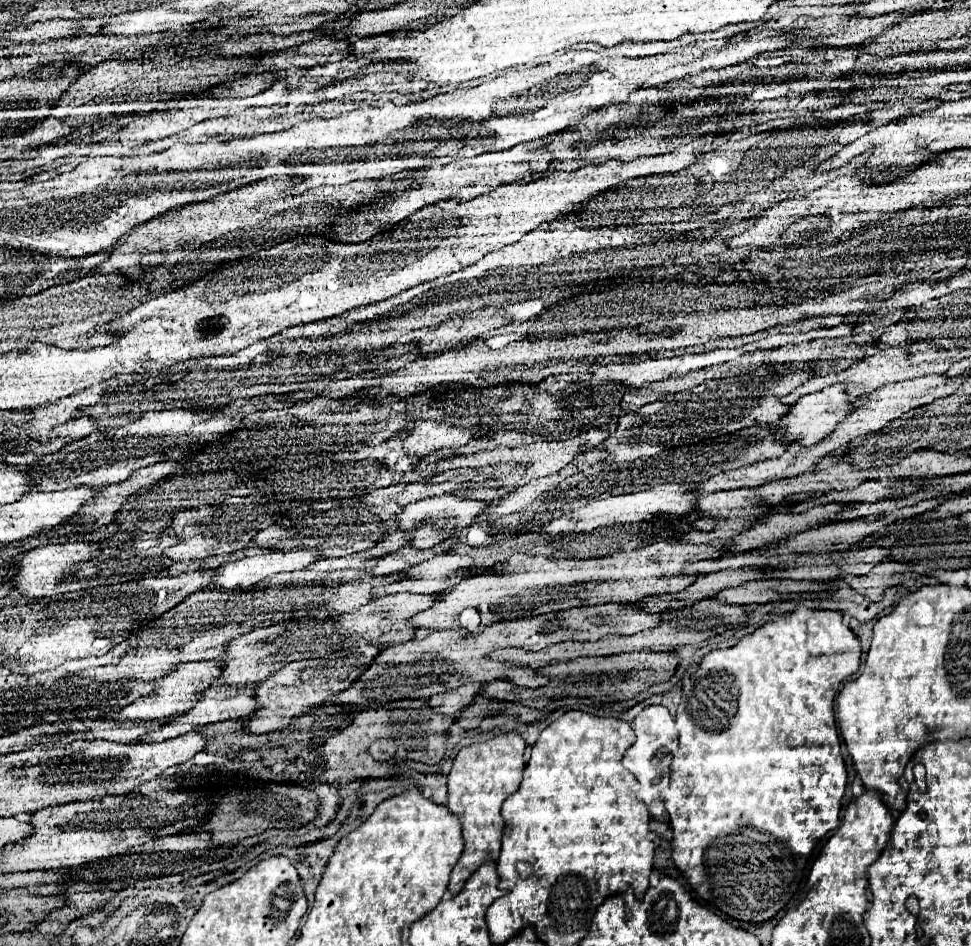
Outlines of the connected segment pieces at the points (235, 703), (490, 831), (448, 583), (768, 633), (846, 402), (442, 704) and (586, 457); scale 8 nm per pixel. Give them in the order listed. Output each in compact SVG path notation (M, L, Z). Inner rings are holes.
M212 686L212 688L204 690L204 692L200 692L198 696L200 696L200 698L196 698L194 706L192 706L188 712L176 716L172 722L162 724L162 726L156 728L156 730L150 730L148 734L144 734L144 736L142 736L140 740L136 740L136 742L140 742L140 744L162 742L162 740L166 740L166 738L174 738L174 736L186 734L186 732L190 732L190 730L196 730L198 726L204 726L204 724L222 722L222 720L232 720L232 718L246 718L248 714L252 714L252 712L258 708L258 704L256 704L254 698L252 698L252 696L254 696L252 686L240 686L240 688L238 688L238 686Z
M502 732L486 742L476 742L462 748L452 764L448 774L448 808L460 818L462 836L464 836L464 852L456 862L450 876L450 892L456 894L464 880L484 862L498 860L500 854L500 838L504 830L504 820L500 816L502 802L516 790L520 784L520 776L524 770L524 750L526 742L520 732Z
M442 554L430 560L424 560L416 566L410 566L402 580L384 584L382 594L396 594L396 592L418 592L418 594L434 594L446 592L454 588L460 578L470 576L470 568L474 566L470 556L454 556Z
M798 606L790 614L780 614L772 624L756 628L752 634L742 636L736 646L716 648L708 652L698 664L696 672L686 678L682 686L682 702L678 706L676 730L678 730L678 752L672 756L668 774L668 792L664 792L664 806L672 826L672 860L678 870L686 876L692 890L714 904L724 914L738 918L742 922L764 922L774 918L788 900L804 886L808 864L818 842L838 826L840 820L840 800L846 788L846 766L840 754L840 738L834 718L834 698L840 684L860 670L862 644L856 632L844 624L844 614L836 610L810 610Z
M832 384L832 386L826 386L824 390L820 392L814 392L814 394L808 394L808 396L802 396L792 408L790 412L778 422L780 426L780 432L778 432L778 438L786 438L790 442L798 440L806 446L810 444L816 444L820 442L822 438L826 438L834 428L836 424L840 424L850 412L852 408L856 406L854 402L856 398L852 398L846 390L846 384Z
M464 684L462 688L450 690L446 694L434 694L426 702L430 704L430 708L434 712L456 716L460 710L464 710L464 706L468 706L474 700L474 696L478 694L478 690L480 690L478 684Z
M592 450L586 453L579 454L573 462L574 465L578 467L578 471L581 472L583 468L590 467L591 465L597 463L598 461L603 461L606 458L607 454L604 450ZM581 462L581 463L577 463Z

